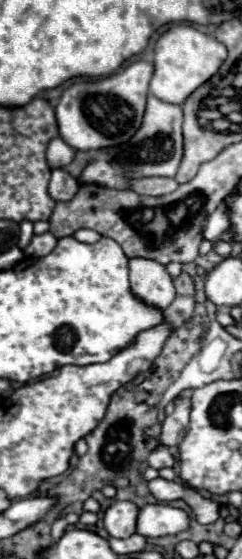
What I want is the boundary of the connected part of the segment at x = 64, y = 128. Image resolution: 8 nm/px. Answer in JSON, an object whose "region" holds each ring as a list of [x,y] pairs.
{"region":[[[134,61],[114,75],[70,85],[56,105],[56,119],[62,139],[70,147],[82,151],[126,143],[142,123],[152,73],[152,63]]]}

